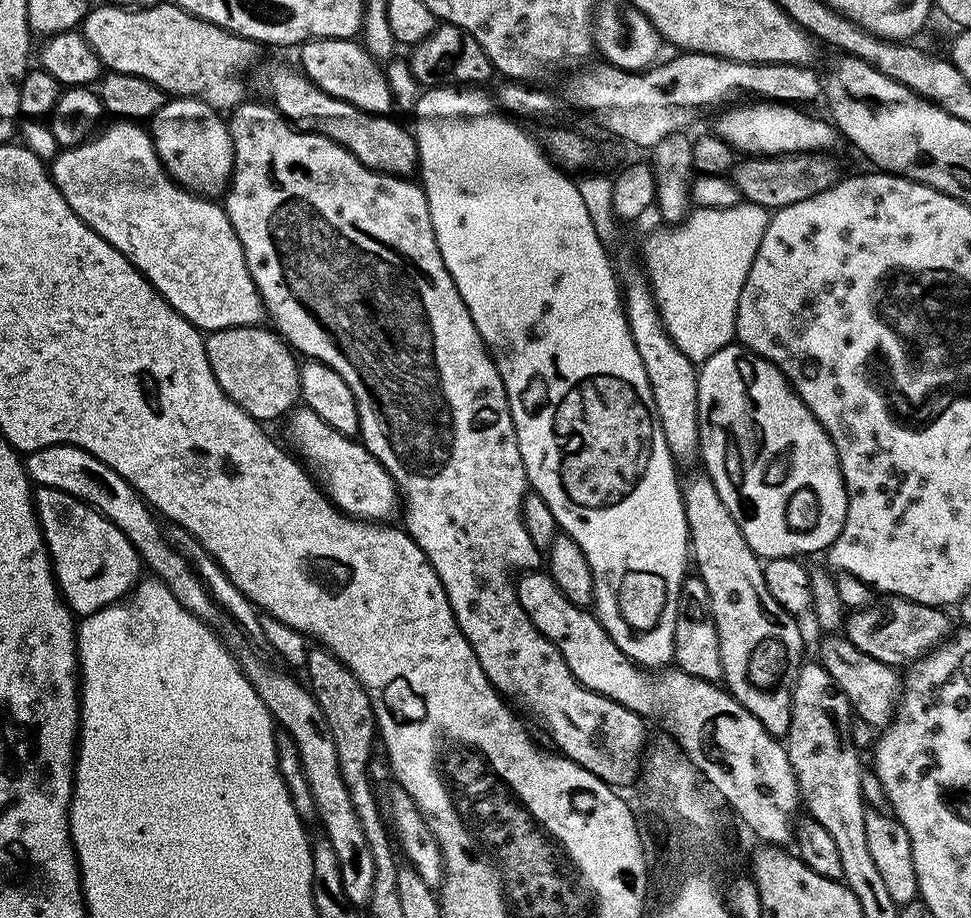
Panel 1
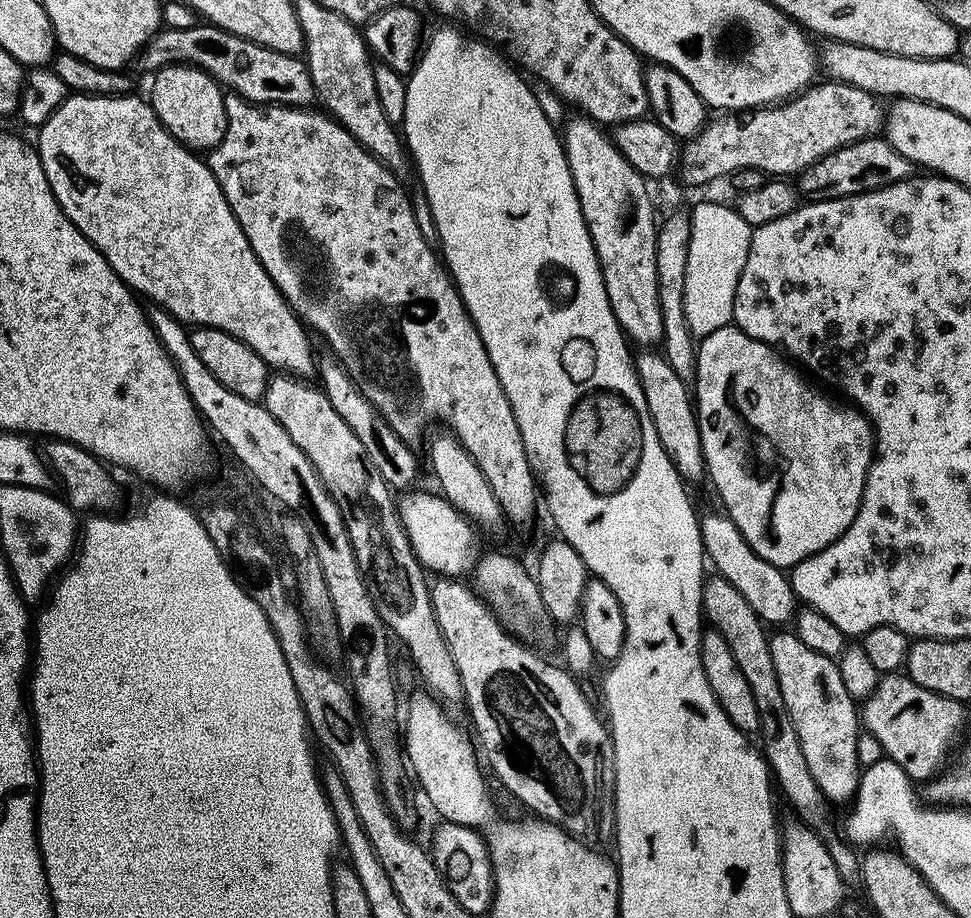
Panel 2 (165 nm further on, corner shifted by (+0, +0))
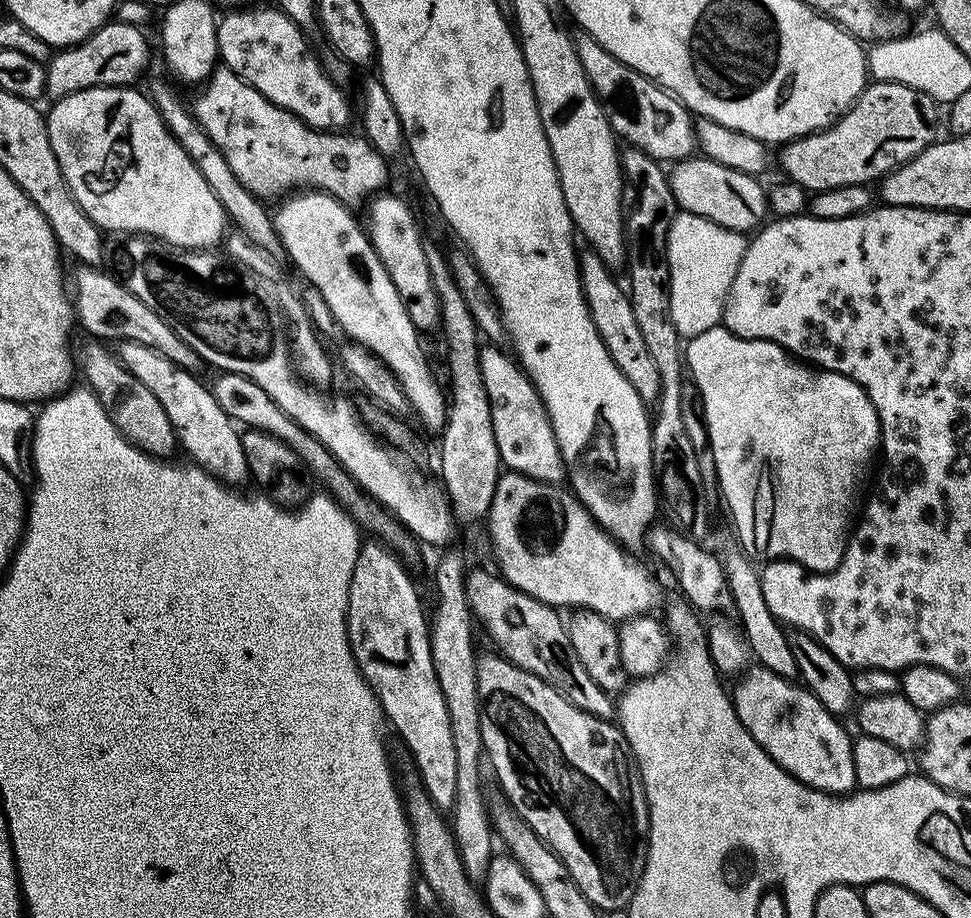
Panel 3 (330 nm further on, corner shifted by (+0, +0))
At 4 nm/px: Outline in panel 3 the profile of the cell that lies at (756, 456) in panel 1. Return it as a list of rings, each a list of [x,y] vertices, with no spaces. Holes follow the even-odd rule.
[[[717,326],[702,334],[691,337],[686,344],[686,368],[690,380],[696,383],[700,391],[700,400],[704,403],[702,417],[708,429],[708,447],[714,456],[717,467],[716,483],[718,491],[724,495],[724,504],[732,515],[732,524],[736,527],[739,547],[749,554],[764,556],[768,560],[792,560],[810,572],[832,572],[842,562],[844,548],[848,544],[850,529],[853,527],[852,511],[856,508],[856,495],[868,476],[868,467],[872,464],[872,455],[877,455],[881,447],[880,419],[876,413],[874,402],[866,394],[866,390],[858,382],[846,378],[837,372],[826,372],[823,368],[809,366],[801,362],[792,353],[786,351],[781,344],[769,340],[751,340],[736,336],[729,328]]]

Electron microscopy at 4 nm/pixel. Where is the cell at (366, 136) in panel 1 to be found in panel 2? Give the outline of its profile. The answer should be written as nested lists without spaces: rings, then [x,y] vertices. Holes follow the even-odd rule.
[[[207,22],[193,23],[190,28],[169,28],[156,33],[134,61],[147,74],[155,74],[169,64],[191,64],[216,79],[216,83],[253,104],[279,104],[307,109],[316,100],[316,91],[308,65],[300,56],[287,56],[238,34],[216,28]]]

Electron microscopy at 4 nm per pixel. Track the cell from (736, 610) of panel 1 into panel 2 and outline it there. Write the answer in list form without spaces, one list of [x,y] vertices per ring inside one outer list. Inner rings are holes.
[[[640,350],[635,353],[634,363],[636,377],[642,386],[642,394],[646,398],[646,410],[650,410],[650,418],[654,422],[654,430],[658,430],[658,442],[662,442],[664,453],[670,458],[670,462],[678,470],[678,474],[685,481],[704,480],[706,469],[704,467],[704,451],[700,441],[700,422],[696,419],[694,396],[689,385],[674,372],[673,366],[660,350]]]

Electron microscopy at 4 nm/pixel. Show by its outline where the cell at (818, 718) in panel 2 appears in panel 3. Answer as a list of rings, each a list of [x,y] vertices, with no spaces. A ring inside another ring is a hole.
[[[736,546],[722,552],[724,573],[728,575],[728,589],[732,594],[735,611],[740,611],[738,622],[742,627],[744,639],[751,648],[751,655],[758,661],[759,667],[774,670],[774,674],[779,676],[795,677],[797,668],[794,654],[790,650],[789,637],[776,617],[770,614],[770,610],[766,606],[766,598],[762,598],[762,586],[757,565],[752,565],[748,560],[751,560],[749,553]]]

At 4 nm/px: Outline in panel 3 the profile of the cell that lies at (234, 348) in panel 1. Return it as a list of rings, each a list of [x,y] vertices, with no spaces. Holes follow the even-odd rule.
[[[80,266],[76,272],[76,296],[74,292],[74,311],[80,326],[84,326],[89,332],[89,337],[97,341],[107,341],[107,336],[113,336],[116,342],[129,340],[138,342],[142,346],[150,346],[150,350],[158,350],[170,362],[189,370],[199,369],[202,361],[200,355],[195,352],[178,336],[146,302],[142,302],[128,288],[127,283],[115,280],[112,276],[107,276],[100,268]]]

